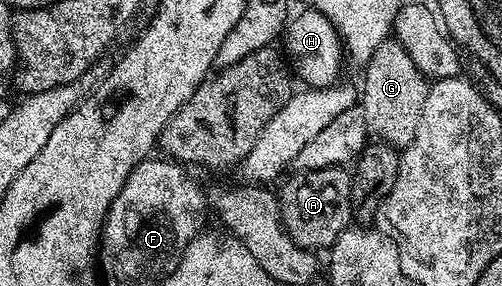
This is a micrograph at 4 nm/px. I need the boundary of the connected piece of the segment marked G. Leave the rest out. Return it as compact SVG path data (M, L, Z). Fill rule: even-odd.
M392 37L385 39L382 45L378 45L378 49L374 49L370 61L363 64L362 71L364 71L362 106L369 136L382 143L391 143L397 149L408 147L410 141L414 141L414 133L418 133L418 120L422 118L422 105L426 105L429 80L419 71L417 65L414 65L403 45Z

